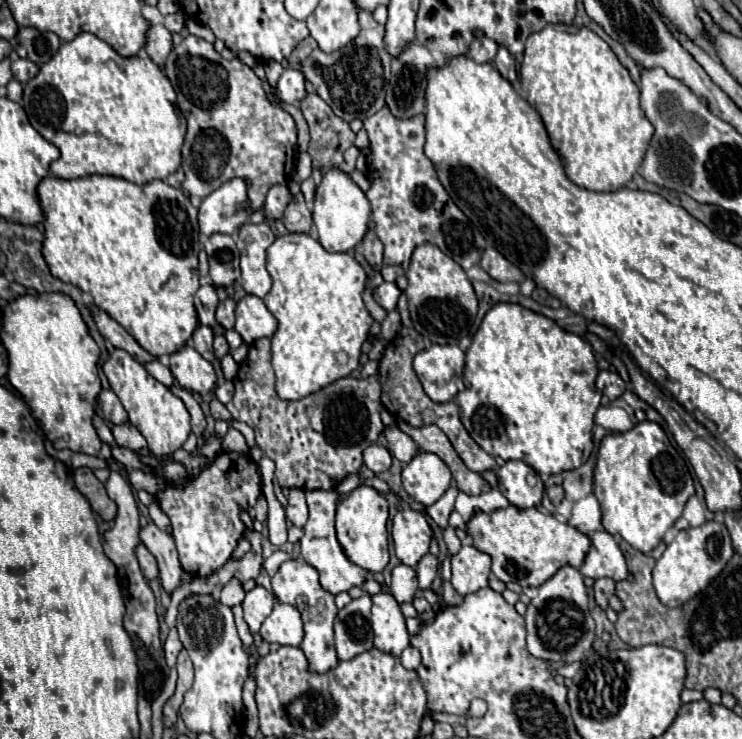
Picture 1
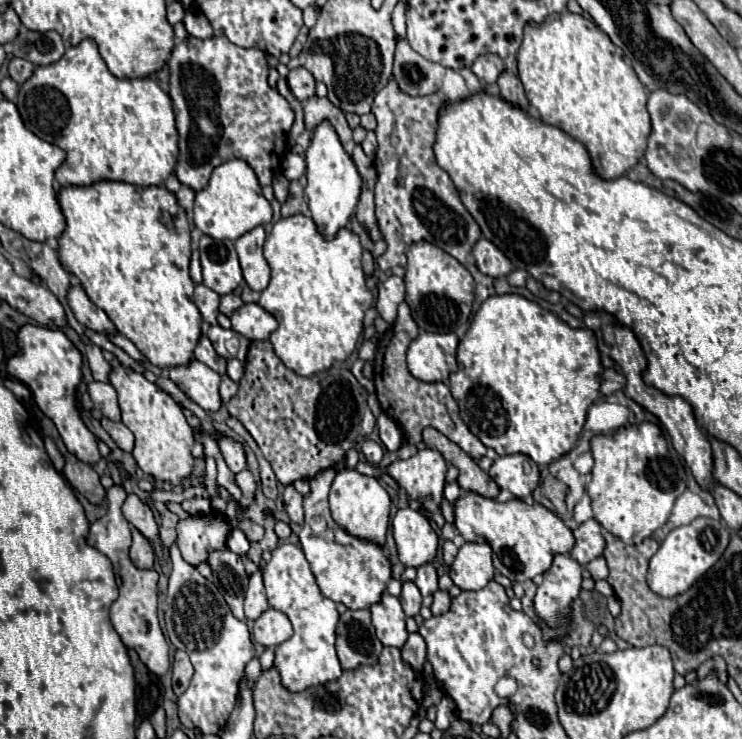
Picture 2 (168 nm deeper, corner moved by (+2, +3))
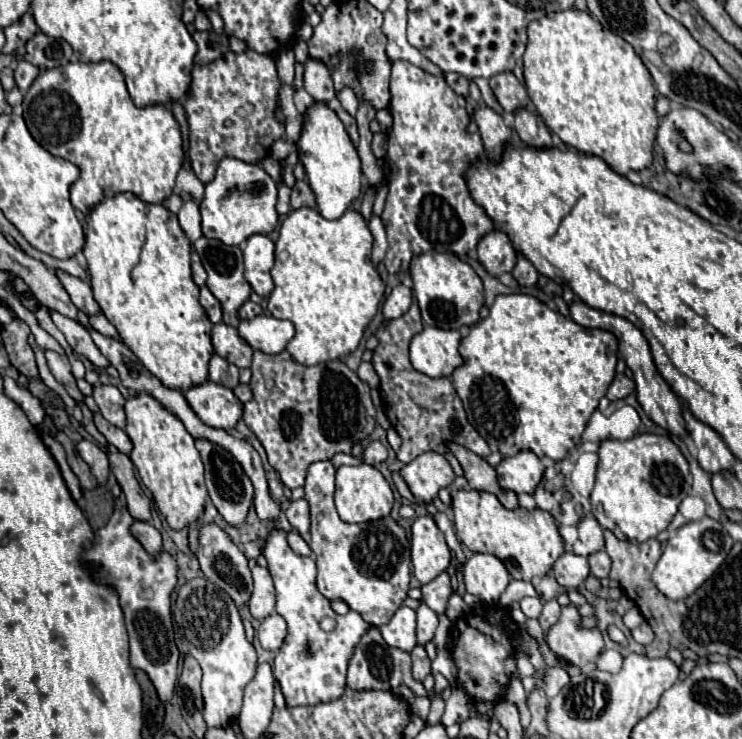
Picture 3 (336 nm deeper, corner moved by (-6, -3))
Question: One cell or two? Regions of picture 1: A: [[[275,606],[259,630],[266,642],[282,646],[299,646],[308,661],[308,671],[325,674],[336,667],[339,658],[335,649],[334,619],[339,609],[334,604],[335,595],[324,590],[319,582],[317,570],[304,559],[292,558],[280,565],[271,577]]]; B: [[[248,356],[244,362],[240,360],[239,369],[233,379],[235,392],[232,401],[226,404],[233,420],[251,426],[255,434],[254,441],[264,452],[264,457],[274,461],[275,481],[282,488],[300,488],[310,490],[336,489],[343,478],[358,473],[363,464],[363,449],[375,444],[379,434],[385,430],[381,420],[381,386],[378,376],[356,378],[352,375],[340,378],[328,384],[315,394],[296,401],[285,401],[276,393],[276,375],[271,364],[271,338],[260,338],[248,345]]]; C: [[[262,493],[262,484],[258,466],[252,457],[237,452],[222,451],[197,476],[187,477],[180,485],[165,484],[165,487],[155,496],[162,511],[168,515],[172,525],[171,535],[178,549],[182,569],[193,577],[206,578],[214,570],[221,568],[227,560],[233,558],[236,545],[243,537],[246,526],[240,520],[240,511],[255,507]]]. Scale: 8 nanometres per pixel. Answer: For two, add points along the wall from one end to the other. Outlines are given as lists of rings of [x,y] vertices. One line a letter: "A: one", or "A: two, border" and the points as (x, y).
A: two, border (276, 602), (288, 603), (299, 613), (303, 626), (303, 637), (299, 645)
B: one
C: one

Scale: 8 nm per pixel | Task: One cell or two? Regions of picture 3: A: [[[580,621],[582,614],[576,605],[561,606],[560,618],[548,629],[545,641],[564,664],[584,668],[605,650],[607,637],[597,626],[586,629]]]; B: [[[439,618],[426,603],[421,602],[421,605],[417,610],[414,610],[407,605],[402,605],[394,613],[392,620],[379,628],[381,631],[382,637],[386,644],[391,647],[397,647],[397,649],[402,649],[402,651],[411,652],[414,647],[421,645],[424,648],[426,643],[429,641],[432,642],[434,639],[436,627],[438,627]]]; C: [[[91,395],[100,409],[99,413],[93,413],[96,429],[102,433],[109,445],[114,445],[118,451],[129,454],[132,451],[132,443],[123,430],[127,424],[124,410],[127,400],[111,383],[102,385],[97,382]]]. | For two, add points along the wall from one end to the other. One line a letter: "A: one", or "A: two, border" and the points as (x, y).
A: one
B: two, border (416, 610), (416, 627), (417, 644)
C: two, border (99, 411), (111, 424), (122, 429)

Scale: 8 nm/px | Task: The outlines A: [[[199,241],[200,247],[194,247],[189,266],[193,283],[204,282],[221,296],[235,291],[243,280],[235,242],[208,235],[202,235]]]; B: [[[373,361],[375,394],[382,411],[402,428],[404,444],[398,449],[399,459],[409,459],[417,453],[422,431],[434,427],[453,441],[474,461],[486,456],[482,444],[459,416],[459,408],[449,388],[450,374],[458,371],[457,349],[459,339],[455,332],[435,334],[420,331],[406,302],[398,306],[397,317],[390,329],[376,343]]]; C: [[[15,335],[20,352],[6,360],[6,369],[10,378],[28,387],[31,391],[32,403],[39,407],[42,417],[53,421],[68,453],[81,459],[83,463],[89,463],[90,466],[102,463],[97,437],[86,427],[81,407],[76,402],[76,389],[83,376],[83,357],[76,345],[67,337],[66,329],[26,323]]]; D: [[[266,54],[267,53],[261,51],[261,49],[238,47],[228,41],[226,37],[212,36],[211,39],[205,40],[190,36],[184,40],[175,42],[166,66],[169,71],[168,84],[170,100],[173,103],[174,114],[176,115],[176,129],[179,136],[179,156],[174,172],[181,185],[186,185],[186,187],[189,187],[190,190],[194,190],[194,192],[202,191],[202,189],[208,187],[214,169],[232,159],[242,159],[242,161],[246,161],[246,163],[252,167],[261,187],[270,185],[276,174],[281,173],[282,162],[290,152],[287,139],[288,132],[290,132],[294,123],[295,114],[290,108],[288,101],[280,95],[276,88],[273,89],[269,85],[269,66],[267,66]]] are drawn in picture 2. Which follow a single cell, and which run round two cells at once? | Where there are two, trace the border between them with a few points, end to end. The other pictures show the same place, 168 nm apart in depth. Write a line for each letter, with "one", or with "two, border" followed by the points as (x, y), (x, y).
A: two, border (199, 249), (198, 255), (203, 281)
B: two, border (420, 331), (407, 347), (407, 369), (416, 378), (424, 382), (443, 382), (447, 385)
C: one
D: one

